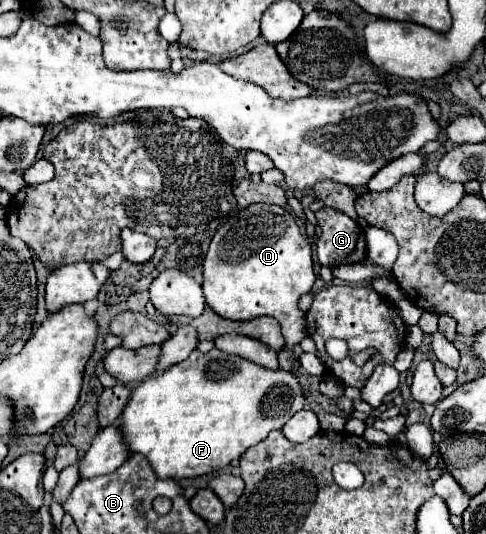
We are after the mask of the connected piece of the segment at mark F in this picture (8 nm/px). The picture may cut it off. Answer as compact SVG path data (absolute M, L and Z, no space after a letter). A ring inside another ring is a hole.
M217 348L207 354L193 350L189 358L151 374L133 390L119 430L129 454L145 456L157 478L181 480L225 468L303 406L303 390L291 372L265 370Z

